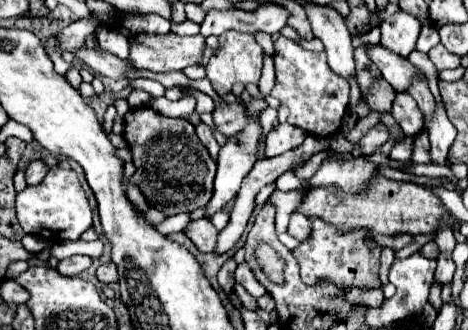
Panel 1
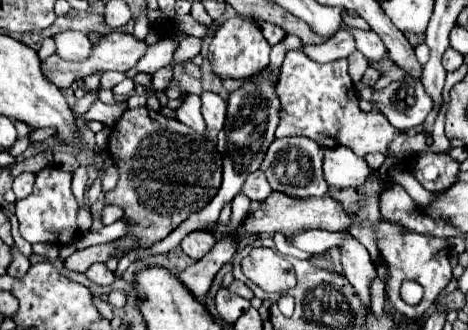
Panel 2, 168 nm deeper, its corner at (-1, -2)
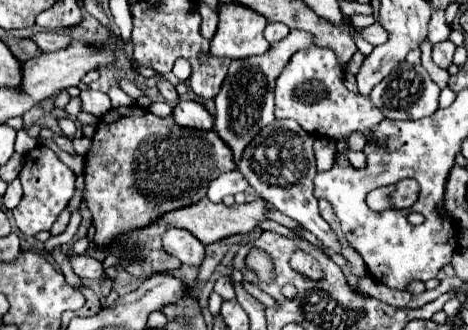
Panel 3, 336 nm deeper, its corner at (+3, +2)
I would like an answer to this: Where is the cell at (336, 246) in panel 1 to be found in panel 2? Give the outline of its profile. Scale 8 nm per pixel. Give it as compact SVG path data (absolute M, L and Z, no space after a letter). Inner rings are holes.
M331 247L325 253L313 255L307 259L313 267L319 269L327 269L327 271L335 271L335 273L343 273L343 265L341 265L341 249L339 247Z

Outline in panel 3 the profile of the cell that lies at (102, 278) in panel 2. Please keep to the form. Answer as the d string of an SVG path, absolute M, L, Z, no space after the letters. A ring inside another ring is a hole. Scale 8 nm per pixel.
M89 255L73 257L69 263L71 263L71 269L75 271L75 275L83 281L99 281L103 277L103 265Z

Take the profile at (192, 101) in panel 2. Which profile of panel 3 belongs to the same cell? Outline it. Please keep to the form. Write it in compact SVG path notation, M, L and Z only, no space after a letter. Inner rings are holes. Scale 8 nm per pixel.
M157 79L157 89L159 89L159 93L165 97L165 101L171 101L171 103L177 103L179 101L179 95L177 95L177 91L175 91L175 87L167 81L167 79Z

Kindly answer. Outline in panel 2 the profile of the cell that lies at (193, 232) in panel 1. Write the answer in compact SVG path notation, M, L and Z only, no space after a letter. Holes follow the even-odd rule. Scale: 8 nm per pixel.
M193 231L181 241L181 249L193 259L201 259L203 255L209 253L209 249L215 245L215 241L217 241L215 235L209 231Z

